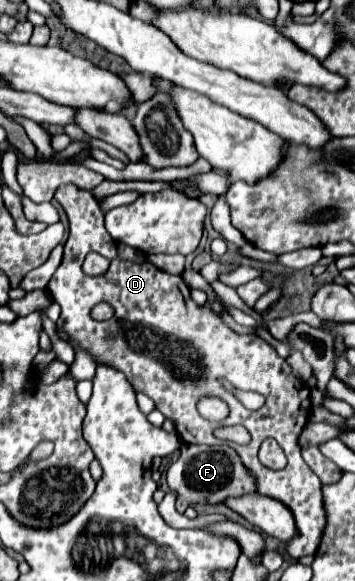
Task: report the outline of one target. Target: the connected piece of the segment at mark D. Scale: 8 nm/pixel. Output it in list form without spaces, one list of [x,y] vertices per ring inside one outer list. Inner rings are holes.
[[[67,184],[57,190],[55,200],[63,206],[69,218],[69,238],[63,246],[63,262],[47,286],[53,302],[61,306],[57,326],[79,342],[81,348],[91,352],[97,362],[123,372],[135,392],[147,394],[155,402],[155,408],[175,422],[179,436],[187,444],[221,444],[221,440],[213,436],[217,422],[201,418],[197,402],[203,394],[215,394],[227,402],[229,416],[221,420],[219,426],[243,424],[251,434],[249,444],[229,446],[239,454],[247,472],[255,478],[257,492],[283,502],[295,516],[297,536],[285,542],[285,554],[291,558],[313,556],[325,526],[325,510],[321,482],[301,458],[299,448],[299,434],[311,414],[311,392],[307,384],[293,378],[291,366],[279,358],[271,344],[257,336],[233,332],[207,304],[195,304],[181,276],[159,270],[149,262],[135,264],[119,260],[117,244],[103,226],[103,212],[87,190]],[[89,252],[97,252],[111,262],[107,274],[97,278],[83,274],[81,264]],[[99,302],[107,302],[115,308],[111,320],[97,322],[89,316],[91,308]],[[155,354],[161,354],[161,358],[155,358]],[[181,376],[197,376],[197,382],[183,380]],[[221,380],[229,382],[235,390],[265,396],[265,404],[259,410],[247,410],[239,398],[221,384]],[[265,438],[275,438],[285,450],[287,466],[283,470],[269,470],[258,460],[259,446]]]

